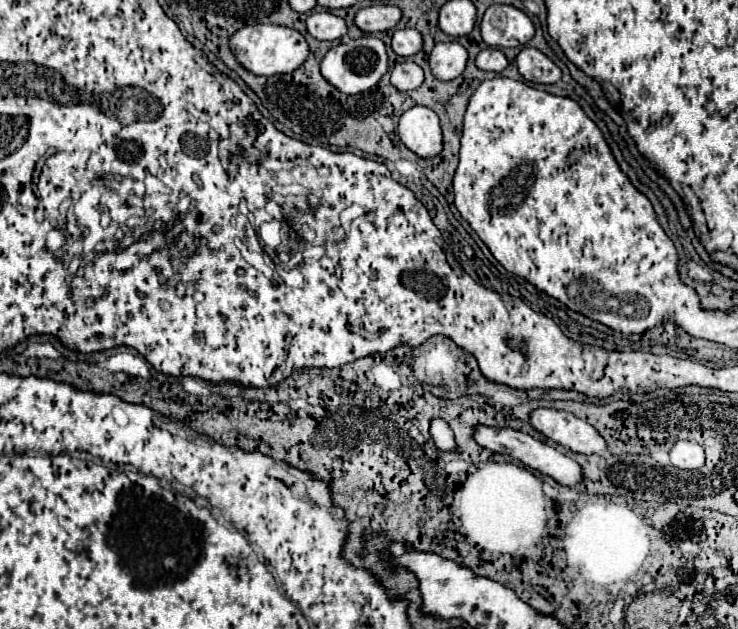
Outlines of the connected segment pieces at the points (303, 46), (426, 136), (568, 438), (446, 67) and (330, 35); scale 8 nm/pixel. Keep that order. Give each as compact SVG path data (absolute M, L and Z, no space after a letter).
M253 24L237 30L231 40L229 48L239 60L239 64L253 72L255 76L273 76L273 74L287 74L295 72L309 56L309 48L305 38L287 26L273 26L273 24Z
M413 106L399 118L397 130L401 142L421 158L433 158L441 152L441 126L437 114L427 106Z
M535 408L529 416L529 424L561 444L579 454L605 454L605 440L597 434L597 430L585 420L577 418L571 412L555 410L555 408Z
M439 42L431 50L429 66L437 80L453 80L465 70L467 50L459 42Z
M317 12L305 20L307 32L317 40L339 40L347 34L347 26L343 18L331 12Z

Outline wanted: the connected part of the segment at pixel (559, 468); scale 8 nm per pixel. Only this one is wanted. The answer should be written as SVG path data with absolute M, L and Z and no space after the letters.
M479 424L475 430L473 430L473 438L479 446L483 448L489 448L493 452L499 452L499 454L507 454L519 462L523 462L525 466L533 468L533 470L539 470L551 478L555 478L559 484L563 486L573 486L577 482L581 482L581 466L567 458L565 454L561 454L559 450L547 446L545 442L541 440L535 440L533 436L525 434L525 432L519 432L519 430L513 430L513 428L493 428L493 426L485 426L485 424Z

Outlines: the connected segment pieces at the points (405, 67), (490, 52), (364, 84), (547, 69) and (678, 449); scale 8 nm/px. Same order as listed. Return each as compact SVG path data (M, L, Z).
M401 62L391 72L391 84L401 92L415 90L417 86L421 86L421 82L423 82L423 70L415 62Z
M485 48L479 52L475 66L479 70L487 70L487 72L501 72L507 66L507 58L497 48Z
M363 36L359 40L341 42L339 46L333 46L321 62L321 76L343 94L359 94L373 88L385 72L387 72L385 44L375 36Z
M525 46L517 54L517 70L531 84L555 84L561 80L561 70L537 48Z
M689 440L675 442L675 446L671 450L673 466L683 468L683 470L697 470L703 466L703 462L705 462L705 454L697 442L689 442Z

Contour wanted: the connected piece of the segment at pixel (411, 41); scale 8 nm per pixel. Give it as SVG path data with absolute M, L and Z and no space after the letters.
M403 28L403 30L395 30L393 38L391 38L391 48L397 56L409 58L413 54L417 54L421 50L423 38L415 28Z

